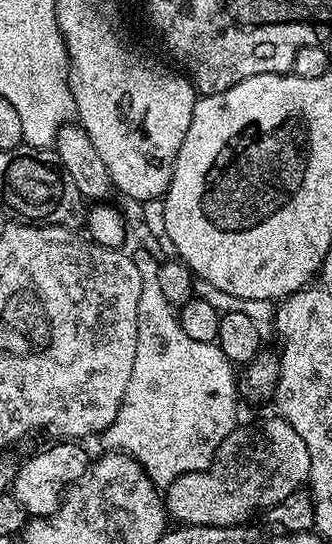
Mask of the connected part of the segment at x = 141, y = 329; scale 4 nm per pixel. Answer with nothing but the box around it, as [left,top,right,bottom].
[102,249,238,488]

